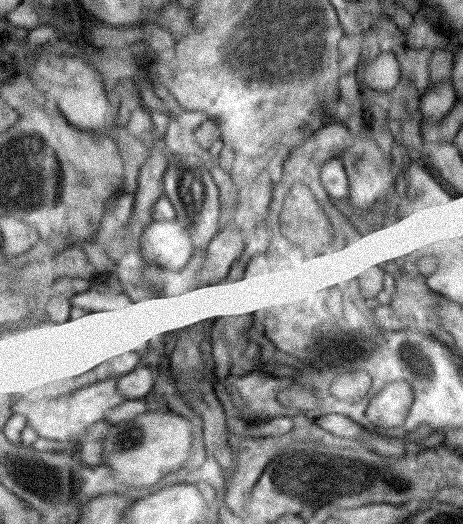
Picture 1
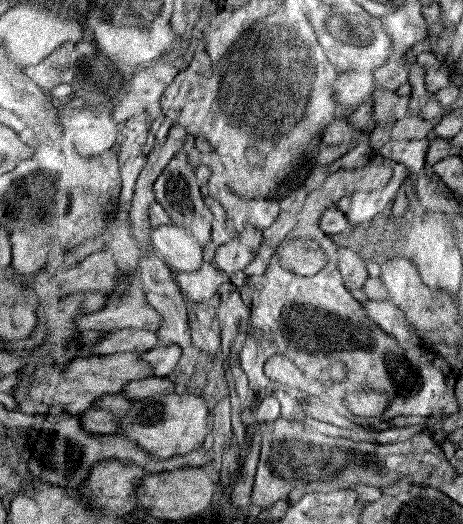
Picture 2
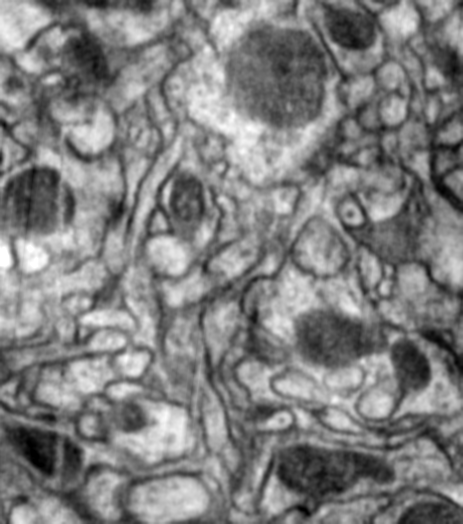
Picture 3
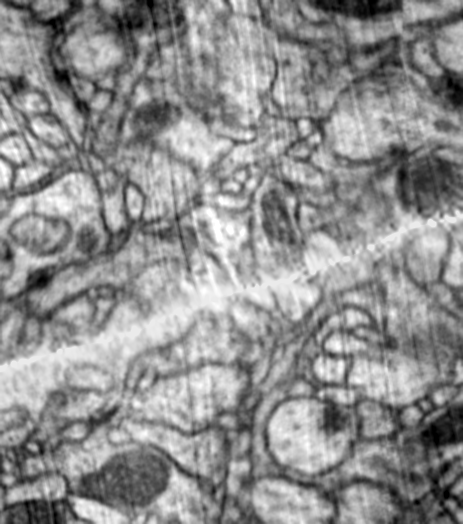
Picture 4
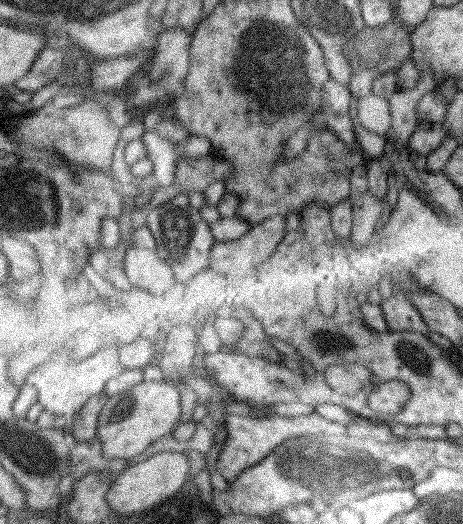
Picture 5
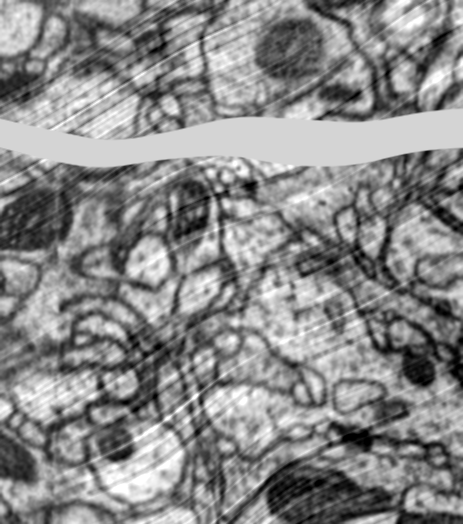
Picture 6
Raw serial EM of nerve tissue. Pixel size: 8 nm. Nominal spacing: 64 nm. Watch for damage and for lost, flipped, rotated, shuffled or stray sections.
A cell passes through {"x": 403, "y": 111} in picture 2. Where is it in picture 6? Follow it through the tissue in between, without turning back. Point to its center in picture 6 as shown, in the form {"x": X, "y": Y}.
{"x": 405, "y": 76}

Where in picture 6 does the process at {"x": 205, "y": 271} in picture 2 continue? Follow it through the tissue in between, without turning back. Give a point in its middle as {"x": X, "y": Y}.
{"x": 156, "y": 307}

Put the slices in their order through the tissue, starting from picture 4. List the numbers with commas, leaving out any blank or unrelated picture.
4, 6, 5, 1, 3, 2

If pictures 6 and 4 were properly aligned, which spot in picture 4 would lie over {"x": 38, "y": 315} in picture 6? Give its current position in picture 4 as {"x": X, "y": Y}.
{"x": 406, "y": 307}

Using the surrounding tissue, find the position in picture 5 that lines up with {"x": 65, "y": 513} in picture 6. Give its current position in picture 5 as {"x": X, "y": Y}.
{"x": 71, "y": 493}

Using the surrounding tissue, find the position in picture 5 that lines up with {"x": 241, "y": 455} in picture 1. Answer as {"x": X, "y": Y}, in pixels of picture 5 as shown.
{"x": 238, "y": 434}

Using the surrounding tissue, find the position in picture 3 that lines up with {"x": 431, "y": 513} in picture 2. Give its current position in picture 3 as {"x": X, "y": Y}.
{"x": 436, "y": 519}

